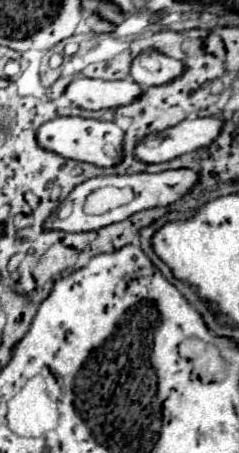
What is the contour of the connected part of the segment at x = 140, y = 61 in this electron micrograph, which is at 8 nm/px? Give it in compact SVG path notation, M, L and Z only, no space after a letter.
M146 49L134 57L130 67L130 77L144 87L164 85L174 81L184 71L182 61L176 61L158 49Z

